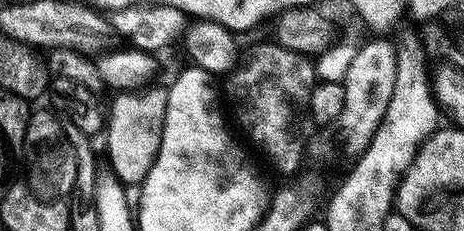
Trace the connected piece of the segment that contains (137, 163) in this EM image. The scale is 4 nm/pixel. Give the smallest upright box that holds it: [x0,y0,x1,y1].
[104,88,168,186]

